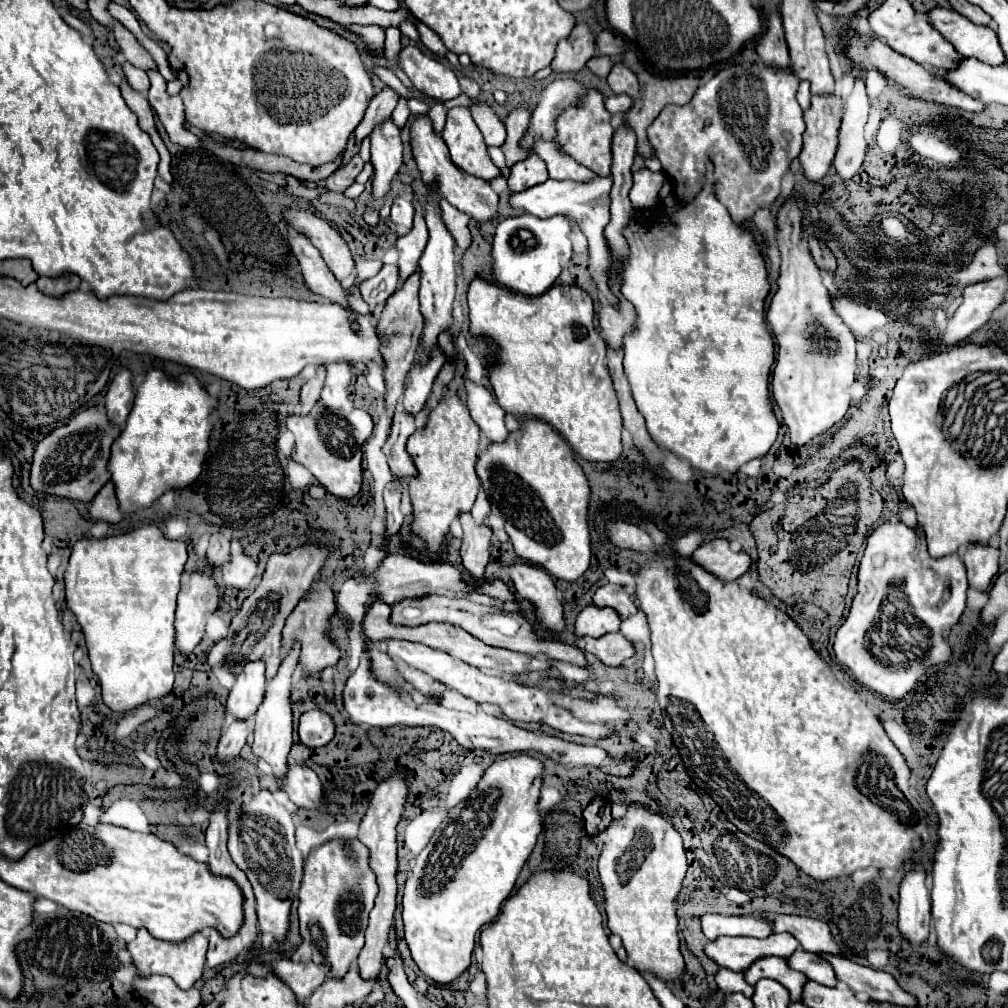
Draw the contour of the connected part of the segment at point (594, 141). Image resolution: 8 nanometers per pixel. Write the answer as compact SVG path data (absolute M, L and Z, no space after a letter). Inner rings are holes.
M597 90L587 92L585 102L581 108L569 106L557 120L557 138L555 142L561 144L561 148L571 154L577 162L581 162L583 166L587 166L589 170L593 170L597 176L609 176L609 168L611 168L611 136L613 136L613 128L609 124L611 114L605 110L603 106L603 94Z

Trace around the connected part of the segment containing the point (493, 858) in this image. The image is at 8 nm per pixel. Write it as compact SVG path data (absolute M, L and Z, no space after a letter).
M525 754L493 762L471 796L451 810L441 828L437 828L429 844L415 858L415 866L403 890L405 940L419 970L439 986L455 982L469 968L477 932L499 916L501 904L515 888L519 872L523 870L523 864L537 842L537 834L541 832L541 818L537 812L541 774L543 764Z

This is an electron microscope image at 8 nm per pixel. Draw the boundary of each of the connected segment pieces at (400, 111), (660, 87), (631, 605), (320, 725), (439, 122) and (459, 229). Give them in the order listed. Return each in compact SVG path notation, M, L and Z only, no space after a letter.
M401 98L399 100L399 104L397 104L397 108L393 110L393 116L391 116L391 120L395 120L395 124L397 126L405 126L405 122L407 122L407 118L409 118L409 108L407 108L407 104L403 104L403 102L407 102L407 98Z
M629 50L623 52L623 64L627 64L627 66L637 74L639 84L641 84L641 98L637 98L637 100L633 102L633 106L631 106L631 110L627 110L627 114L625 114L625 126L631 128L631 130L635 132L635 136L637 136L637 154L639 154L641 158L653 158L655 152L653 152L653 146L649 144L649 138L647 138L647 126L659 116L659 112L663 110L663 106L667 106L667 104L677 104L677 106L687 104L687 102L693 98L693 94L695 94L699 82L697 82L697 78L693 78L693 76L667 78L667 80L657 78L657 76L653 76L653 74L645 68L645 64L641 64L641 62L637 60L637 56L635 56L633 52L629 52Z
M605 584L601 586L593 596L595 606L609 606L619 612L621 618L627 618L637 612L635 598L625 590L621 584Z
M309 710L299 718L299 742L309 748L319 748L331 742L335 734L333 720L323 710Z
M435 104L435 108L433 108L433 130L435 130L437 134L441 134L441 130L443 130L445 114L447 114L447 110L443 108L443 104Z
M441 198L439 206L441 206L441 214L443 214L445 226L447 226L449 232L455 236L459 252L463 252L463 250L471 244L471 234L469 234L469 228L467 228L469 216L463 214L463 212L459 212L459 210L457 210L455 206L451 206L445 198Z

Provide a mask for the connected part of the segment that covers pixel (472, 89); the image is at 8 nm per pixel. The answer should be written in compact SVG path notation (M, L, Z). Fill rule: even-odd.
M459 76L459 82L461 82L463 92L465 92L471 100L477 100L477 98L481 96L481 90L479 90L479 86L477 86L477 82L475 82L473 78L469 78L469 76Z

